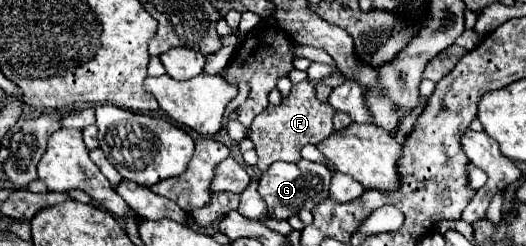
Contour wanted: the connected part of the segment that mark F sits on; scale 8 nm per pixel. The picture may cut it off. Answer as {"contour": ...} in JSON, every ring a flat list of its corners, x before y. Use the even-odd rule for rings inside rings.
{"contour":[[309,81,293,85,291,95,285,97,281,105,269,105,251,123,249,139,253,141,255,151,259,155,257,167,261,171,267,171,267,167,275,161,293,161,293,163,299,161,301,149,305,145,317,145,333,133,333,121,331,121,333,115,335,109,329,103,321,103,315,97,315,87]]}

